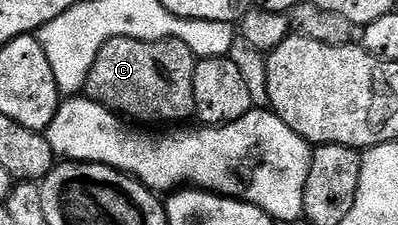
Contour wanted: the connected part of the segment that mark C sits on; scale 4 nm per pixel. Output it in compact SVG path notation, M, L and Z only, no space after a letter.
M115 37L99 49L99 55L95 57L95 63L91 65L91 73L87 77L83 91L88 98L126 120L138 119L141 125L147 125L143 123L177 125L182 121L192 120L195 115L197 60L197 56L191 53L191 49L187 49L187 45L183 45L183 41L178 39L147 41L146 39L132 39L131 37Z

